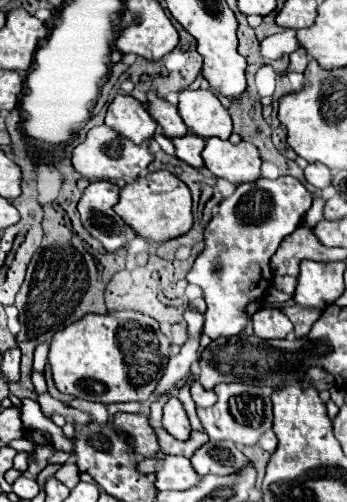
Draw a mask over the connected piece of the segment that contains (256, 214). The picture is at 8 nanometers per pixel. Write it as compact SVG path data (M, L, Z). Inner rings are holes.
M292 176L276 180L258 178L256 182L242 182L230 198L220 202L220 212L208 222L204 230L206 248L196 258L186 280L198 284L204 292L208 310L204 314L204 334L212 340L216 336L236 336L250 320L246 306L260 302L272 284L270 258L280 246L282 238L292 234L304 220L312 204L312 194Z

